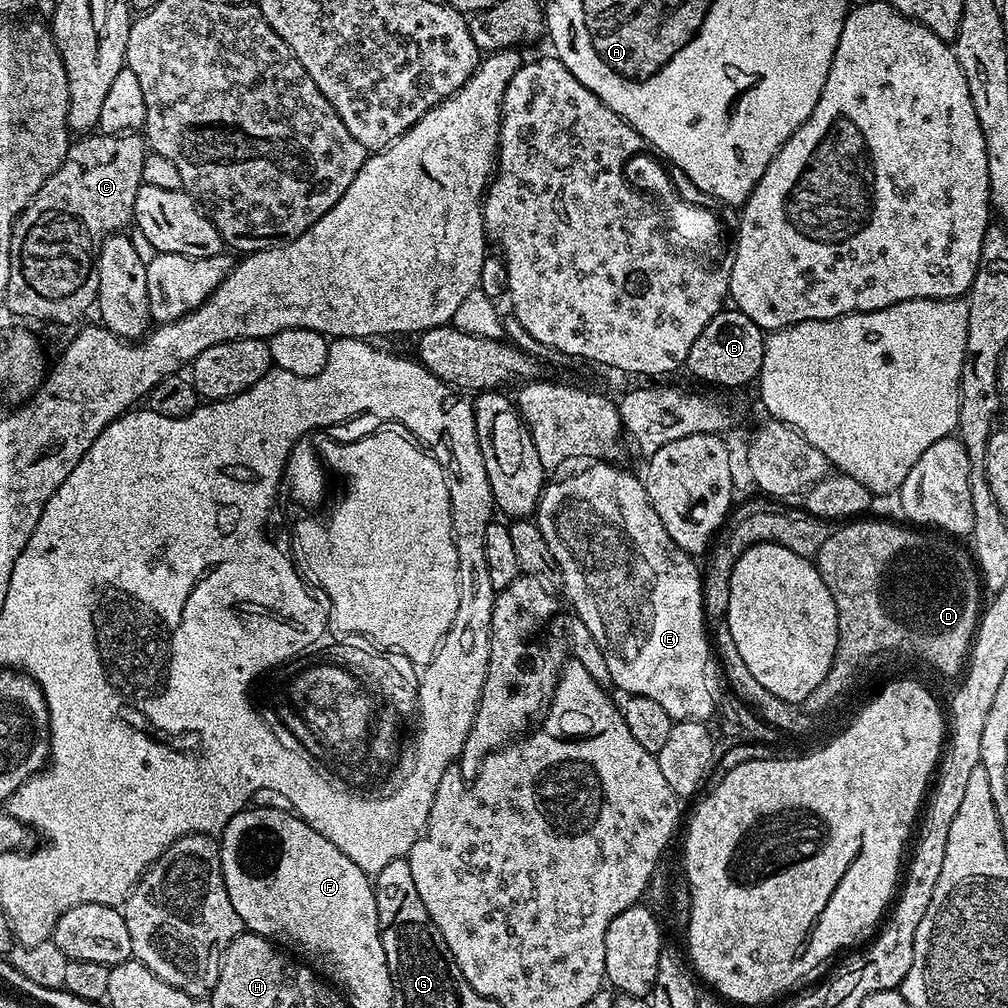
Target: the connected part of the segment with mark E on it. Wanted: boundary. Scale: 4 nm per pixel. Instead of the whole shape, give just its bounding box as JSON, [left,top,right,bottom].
[534,462,722,722]

